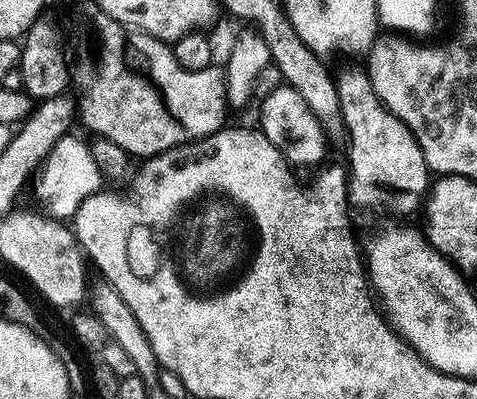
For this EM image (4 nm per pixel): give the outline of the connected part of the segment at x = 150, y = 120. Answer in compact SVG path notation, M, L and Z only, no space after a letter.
M156 79L156 91L148 91L144 87L145 95L141 95L137 102L129 96L101 96L98 92L93 93L92 100L84 97L78 107L78 119L84 122L90 130L101 139L114 141L114 145L127 151L129 156L151 157L171 151L178 145L190 143L193 141L202 141L208 136L205 131L192 131L188 123L178 121L167 109L162 97L160 82Z

